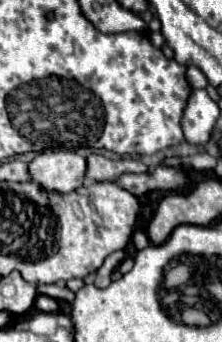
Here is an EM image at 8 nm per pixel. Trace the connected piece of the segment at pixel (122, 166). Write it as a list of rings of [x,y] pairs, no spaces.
[[[89,155],[87,157],[87,177],[95,181],[113,181],[123,173],[145,173],[147,165],[137,159],[107,159],[103,155]]]

